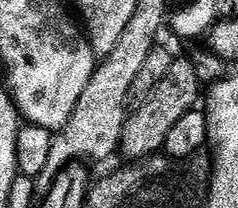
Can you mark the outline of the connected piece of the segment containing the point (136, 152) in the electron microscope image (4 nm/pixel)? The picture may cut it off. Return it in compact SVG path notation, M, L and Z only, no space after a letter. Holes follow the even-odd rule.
M174 59L171 70L155 86L155 90L139 105L139 107L126 119L121 135L120 155L126 156L126 161L136 162L147 160L151 156L158 155L164 149L167 142L167 133L183 118L183 114L194 111L198 107L197 99L203 96L203 85L197 76L197 71L192 59ZM134 115L134 116L133 116Z

